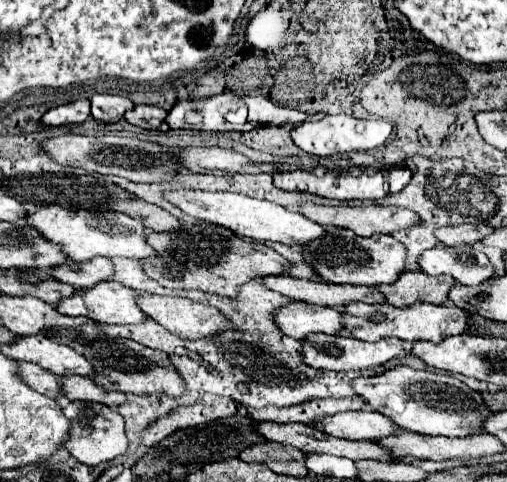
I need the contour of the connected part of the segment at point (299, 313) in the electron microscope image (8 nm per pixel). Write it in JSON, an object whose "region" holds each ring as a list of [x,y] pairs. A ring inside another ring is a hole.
{"region":[[[290,302],[282,306],[274,314],[274,322],[282,334],[302,340],[312,332],[338,334],[344,330],[342,314],[336,308],[306,304],[306,302]]]}

